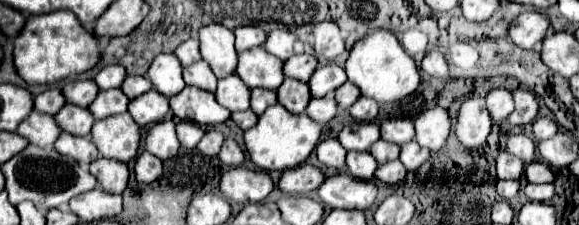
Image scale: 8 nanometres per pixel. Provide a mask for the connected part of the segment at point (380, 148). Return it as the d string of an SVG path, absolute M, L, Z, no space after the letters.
M376 141L374 147L370 147L370 153L376 157L376 161L382 165L382 163L388 163L388 161L394 161L398 159L398 153L400 153L400 145L394 145L394 143L388 143L388 141Z

